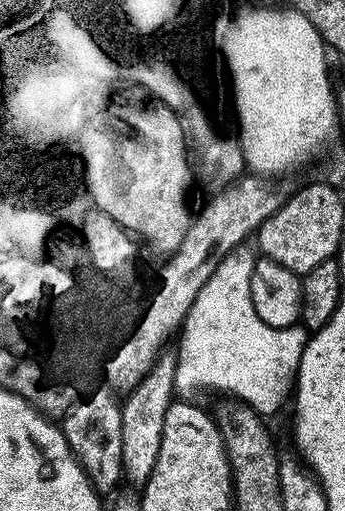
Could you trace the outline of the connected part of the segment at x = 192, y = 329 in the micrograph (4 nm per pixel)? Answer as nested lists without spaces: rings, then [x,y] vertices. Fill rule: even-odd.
[[[247,245],[237,248],[227,259],[228,266],[221,266],[213,276],[211,291],[224,298],[219,307],[215,298],[207,297],[189,313],[177,348],[179,367],[175,392],[183,401],[194,400],[195,392],[203,389],[231,393],[261,417],[270,419],[282,411],[296,390],[298,367],[310,334],[301,325],[273,329],[263,323],[253,301],[252,282],[257,257],[249,248]],[[231,266],[239,268],[231,275],[235,283],[227,285]]]

